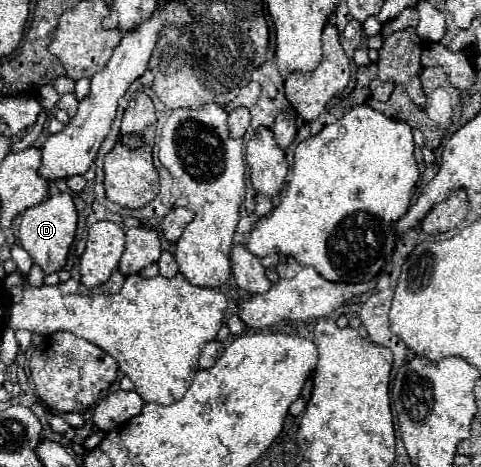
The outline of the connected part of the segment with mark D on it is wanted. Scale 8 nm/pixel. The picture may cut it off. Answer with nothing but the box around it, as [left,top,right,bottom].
[18,194,78,274]

